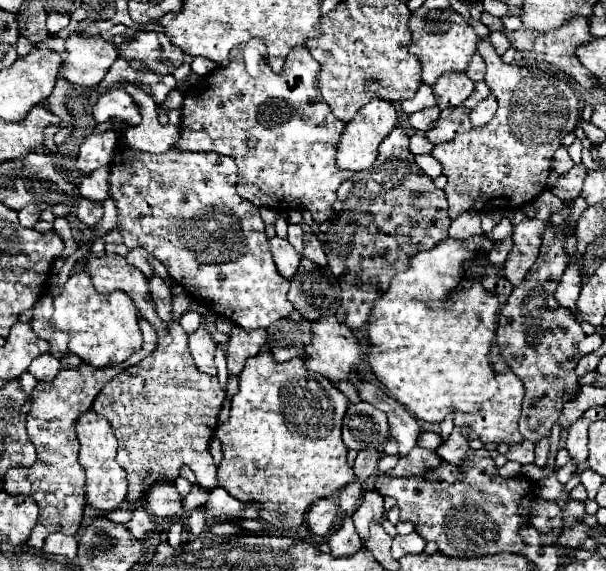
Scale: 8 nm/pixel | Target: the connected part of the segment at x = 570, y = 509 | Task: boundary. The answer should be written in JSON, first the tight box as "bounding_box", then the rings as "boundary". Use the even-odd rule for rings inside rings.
{"bounding_box":[562,499,586,520],"boundary":[[[570,499],[564,510],[562,510],[562,520],[570,520],[570,518],[582,518],[586,512],[584,512],[584,502]]]}

